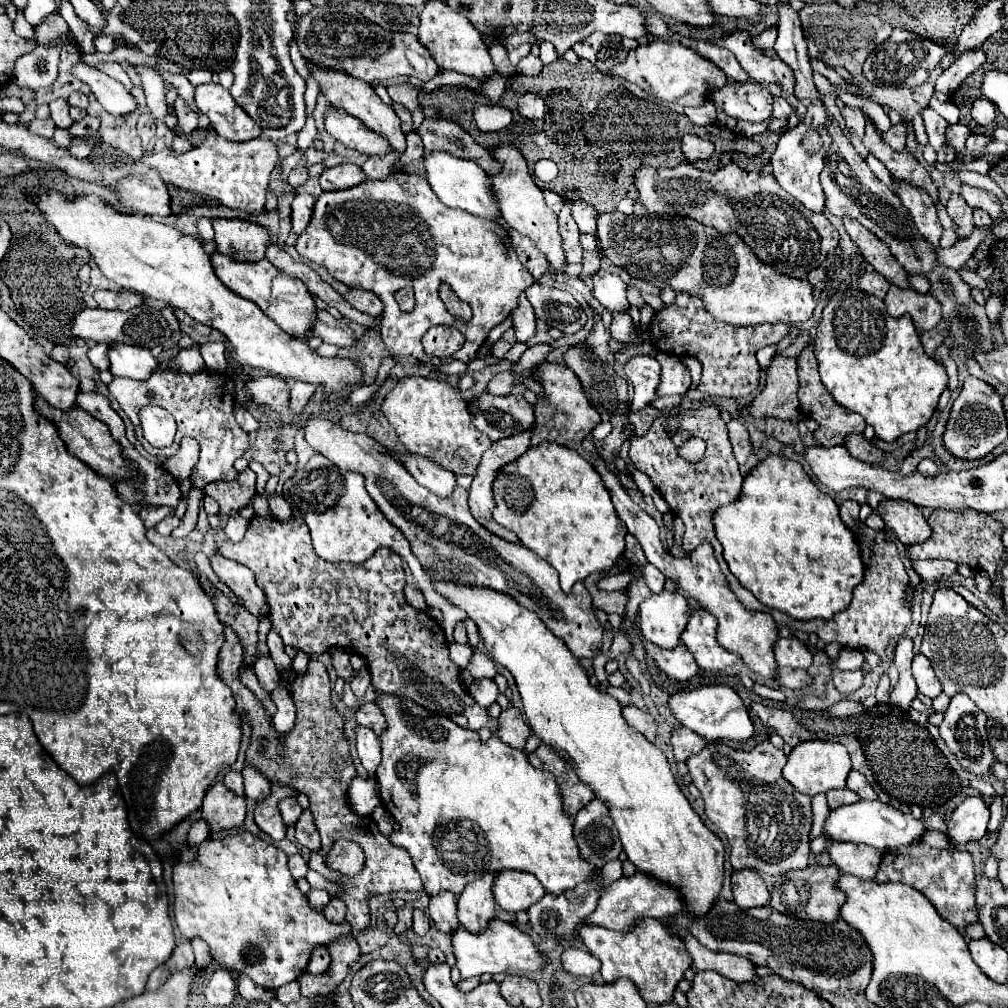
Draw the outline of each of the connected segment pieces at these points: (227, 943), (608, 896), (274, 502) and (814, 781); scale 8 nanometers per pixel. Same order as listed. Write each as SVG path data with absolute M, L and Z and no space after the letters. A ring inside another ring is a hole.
M250 832L234 834L224 840L208 838L198 848L182 848L178 864L174 866L174 896L174 920L180 934L188 940L196 936L206 940L213 960L221 967L214 970L210 982L204 988L204 996L214 1006L228 1006L236 998L238 990L234 972L248 974L262 988L280 988L292 980L298 980L298 976L306 970L312 946L318 942L330 944L350 932L346 922L330 924L322 912L312 910L306 896L300 894L294 878L288 872L288 856L262 838L252 836ZM251 951L260 958L248 960Z
M636 870L632 876L622 876L620 880L612 882L600 896L598 908L584 920L584 924L604 926L608 930L630 930L638 918L658 918L664 920L666 916L674 916L684 910L682 904L682 892L674 890L670 884L662 884L660 880L654 880L652 876L646 876L644 872Z
M274 494L270 498L270 510L272 510L272 518L278 520L278 522L292 522L294 520L294 514L292 514L292 508L284 502L282 496Z
M810 740L802 742L796 748L792 748L788 762L784 766L784 778L802 794L816 796L826 794L832 788L844 788L846 776L850 772L850 756L842 744L836 742L822 742L822 740Z

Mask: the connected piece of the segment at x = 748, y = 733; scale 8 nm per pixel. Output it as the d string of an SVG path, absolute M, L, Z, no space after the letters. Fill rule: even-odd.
M704 686L693 691L680 691L672 694L668 706L682 726L696 732L706 742L746 742L754 736L754 726L744 708L740 696L728 686Z

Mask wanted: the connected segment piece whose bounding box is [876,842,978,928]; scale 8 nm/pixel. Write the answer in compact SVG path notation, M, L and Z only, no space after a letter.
M924 842L890 848L882 856L882 864L876 874L876 882L902 882L922 892L938 910L938 914L950 920L956 928L966 928L978 920L976 888L974 888L974 862L964 850L936 850Z

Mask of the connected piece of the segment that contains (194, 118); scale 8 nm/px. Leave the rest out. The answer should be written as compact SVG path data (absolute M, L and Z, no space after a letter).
M176 98L176 102L174 102L174 110L176 110L176 116L178 116L176 134L178 134L178 132L190 134L190 132L198 126L200 112L196 112L196 110L192 110L192 108L186 108L186 100L182 100L182 98Z

